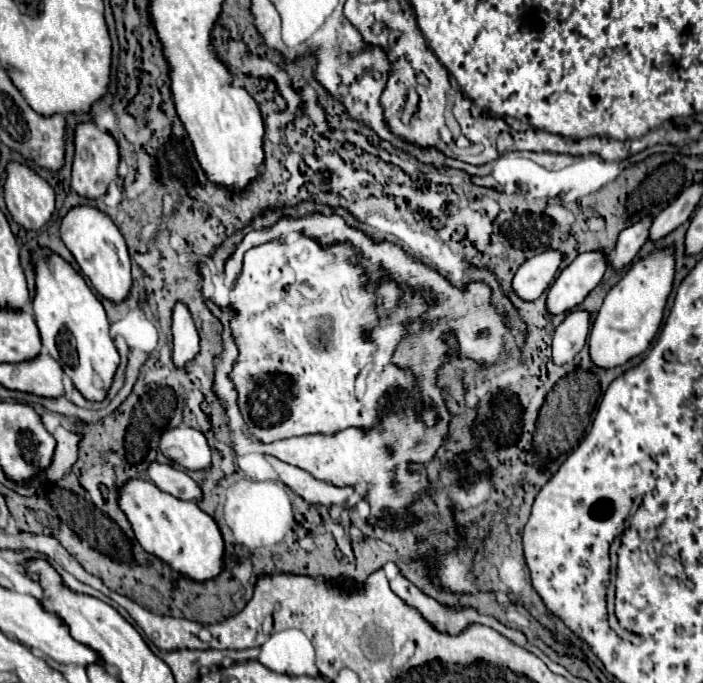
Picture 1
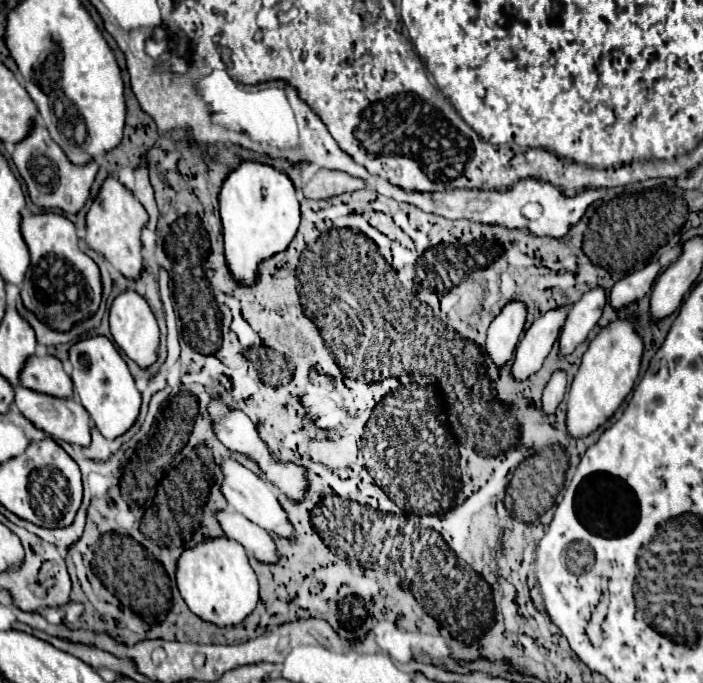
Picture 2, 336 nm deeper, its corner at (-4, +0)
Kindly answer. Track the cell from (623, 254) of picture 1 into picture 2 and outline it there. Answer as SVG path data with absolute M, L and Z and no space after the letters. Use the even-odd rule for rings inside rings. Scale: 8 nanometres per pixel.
M602 288L586 292L580 298L580 302L572 304L558 338L560 344L558 356L568 356L570 352L574 352L578 344L582 344L588 338L590 330L598 324L602 316L604 304L606 304L606 292Z

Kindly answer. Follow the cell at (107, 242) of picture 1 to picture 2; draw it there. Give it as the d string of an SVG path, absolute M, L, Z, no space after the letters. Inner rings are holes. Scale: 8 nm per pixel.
M124 292L114 300L110 308L110 332L116 346L140 368L150 368L158 360L158 346L160 346L158 324L148 302L136 292Z

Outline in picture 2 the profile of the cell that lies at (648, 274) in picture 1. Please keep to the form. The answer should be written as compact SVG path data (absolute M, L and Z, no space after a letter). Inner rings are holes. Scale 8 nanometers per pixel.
M632 320L612 322L610 326L602 328L602 332L590 342L590 348L584 354L578 374L574 376L568 392L566 428L574 440L586 438L614 416L614 412L634 388L640 370L642 350L642 338L636 334Z

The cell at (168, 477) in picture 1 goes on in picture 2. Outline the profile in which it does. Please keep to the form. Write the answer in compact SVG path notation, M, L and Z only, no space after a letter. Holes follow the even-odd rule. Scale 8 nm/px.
M232 510L218 512L218 522L228 538L232 538L244 546L248 556L254 556L262 564L278 562L280 554L278 554L276 542L274 542L274 538L270 538L270 534L264 528L248 522L248 518L244 518L242 514L236 514Z

